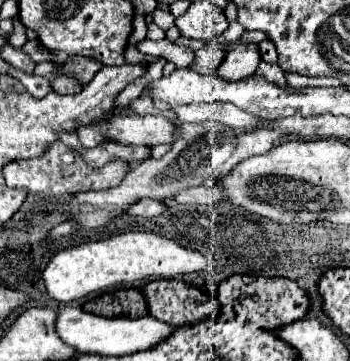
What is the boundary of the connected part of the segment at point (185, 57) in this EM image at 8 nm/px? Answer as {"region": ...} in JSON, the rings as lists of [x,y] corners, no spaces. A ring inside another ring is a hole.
{"region":[[[162,39],[162,41],[138,41],[136,43],[136,49],[140,53],[146,53],[146,55],[152,55],[152,57],[164,57],[166,61],[172,61],[176,63],[176,67],[188,67],[194,63],[194,51],[186,49],[186,47],[180,47],[168,39]]]}

